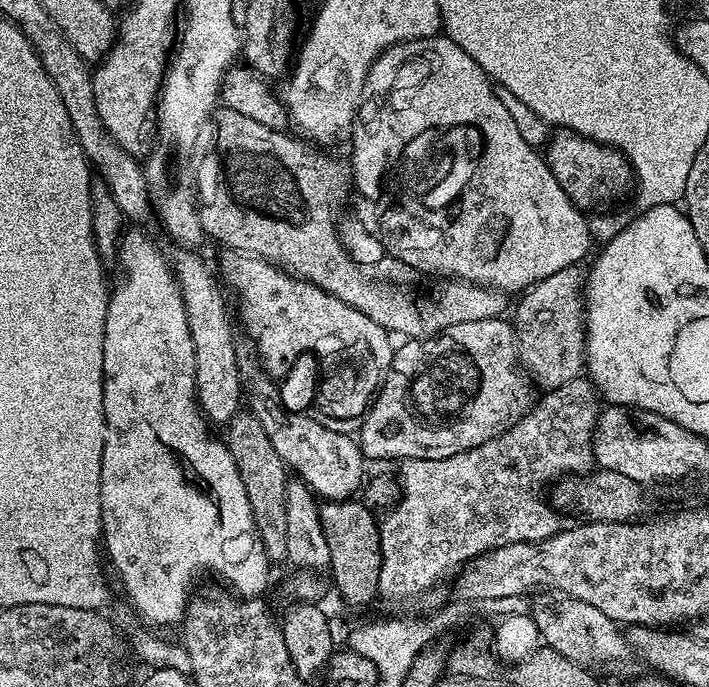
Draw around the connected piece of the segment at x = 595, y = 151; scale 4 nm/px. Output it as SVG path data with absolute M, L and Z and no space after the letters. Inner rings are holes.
M553 131L546 144L546 159L554 178L558 178L558 186L566 190L566 198L585 214L608 208L626 199L631 188L633 191L634 173L630 161L616 148L579 136L577 132Z

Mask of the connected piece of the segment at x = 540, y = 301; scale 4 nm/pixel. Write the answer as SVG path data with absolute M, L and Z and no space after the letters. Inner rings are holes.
M580 264L542 278L516 304L516 354L525 372L534 374L541 389L561 388L586 368L586 272Z

